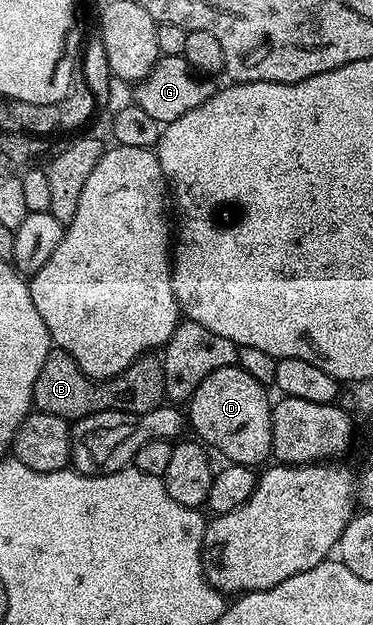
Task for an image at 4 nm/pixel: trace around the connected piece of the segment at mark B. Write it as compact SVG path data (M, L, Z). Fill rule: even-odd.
M51 350L40 375L36 377L33 407L40 412L56 414L68 422L97 412L137 412L139 414L163 407L166 400L164 370L157 355L141 356L128 370L110 380L92 380L80 370L78 363L66 352Z

